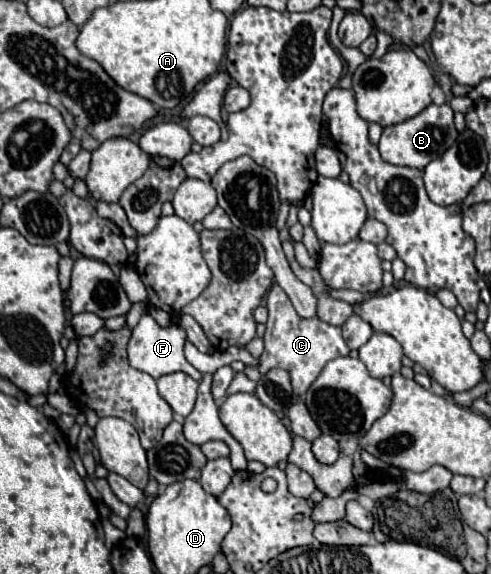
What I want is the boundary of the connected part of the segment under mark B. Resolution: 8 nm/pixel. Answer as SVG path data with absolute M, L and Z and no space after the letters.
M429 105L415 117L401 121L397 125L389 125L383 129L379 139L379 155L383 161L391 165L405 165L415 169L425 169L425 165L437 157L441 157L457 139L457 129L453 123L453 109L443 105Z

